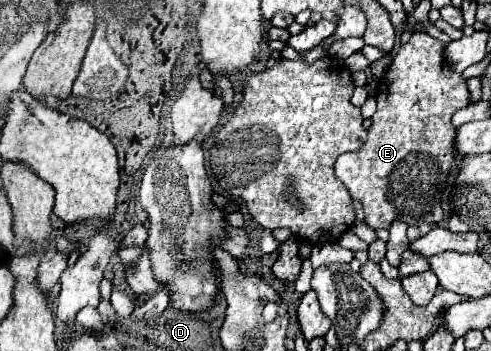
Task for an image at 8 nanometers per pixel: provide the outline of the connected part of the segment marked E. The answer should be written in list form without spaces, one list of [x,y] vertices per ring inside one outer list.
[[[414,32],[412,38],[400,46],[386,74],[382,76],[376,88],[378,110],[372,116],[372,126],[368,128],[368,140],[356,152],[346,152],[336,160],[336,176],[348,188],[350,196],[360,200],[364,206],[364,222],[374,230],[388,230],[394,220],[402,220],[408,226],[418,226],[422,222],[438,224],[442,220],[440,196],[450,166],[454,164],[454,136],[456,128],[450,124],[450,118],[456,110],[470,104],[470,92],[466,80],[452,72],[448,62],[442,56],[446,48],[444,42],[432,38],[426,32]]]

